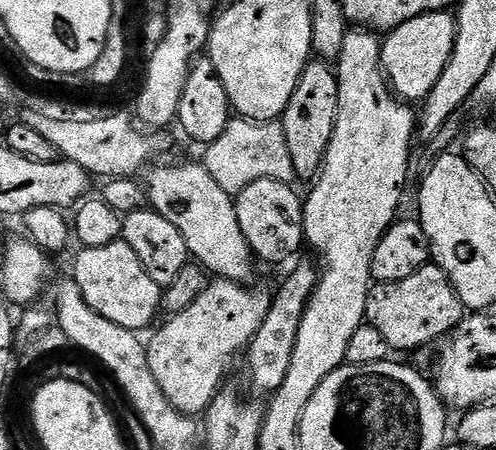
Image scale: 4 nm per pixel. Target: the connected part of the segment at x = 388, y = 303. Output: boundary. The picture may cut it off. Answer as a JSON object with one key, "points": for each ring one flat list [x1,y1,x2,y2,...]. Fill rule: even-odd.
{"points":[[430,262,422,270,414,270,402,282,373,283,366,298,365,321,386,338,393,353,427,349,436,339,447,337,466,315,463,302,439,264]]}

